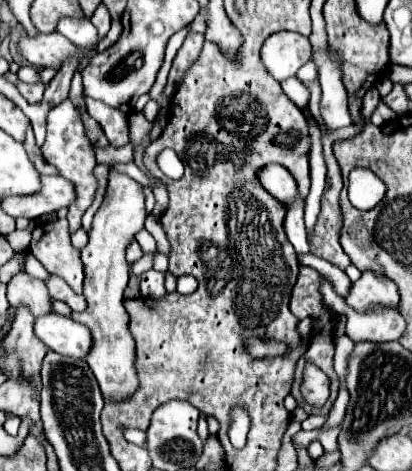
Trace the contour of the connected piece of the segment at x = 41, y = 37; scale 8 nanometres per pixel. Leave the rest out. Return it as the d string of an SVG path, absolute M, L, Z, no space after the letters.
M39 33L37 37L23 37L19 41L19 51L37 69L61 69L63 61L77 55L77 47L61 33Z

